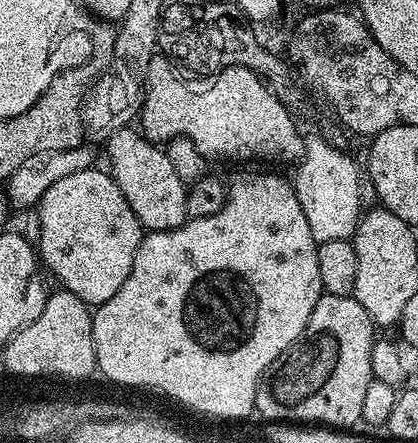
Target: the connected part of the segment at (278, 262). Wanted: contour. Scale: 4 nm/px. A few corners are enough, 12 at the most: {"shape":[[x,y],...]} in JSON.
{"shape":[[291,179],[143,233],[97,369],[214,418],[324,293]]}

